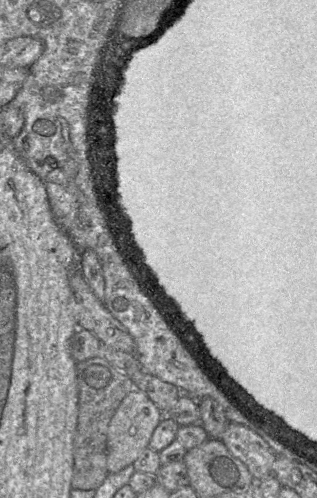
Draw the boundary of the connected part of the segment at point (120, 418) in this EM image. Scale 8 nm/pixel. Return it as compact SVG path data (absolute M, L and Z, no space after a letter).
M133 389L121 401L107 431L107 470L115 474L134 463L148 447L152 434L163 418L161 410L139 389Z

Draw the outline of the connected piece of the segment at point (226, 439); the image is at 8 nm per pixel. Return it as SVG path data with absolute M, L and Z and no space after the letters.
M229 423L220 441L247 467L254 481L262 481L272 475L272 466L278 456L254 431L240 424Z

